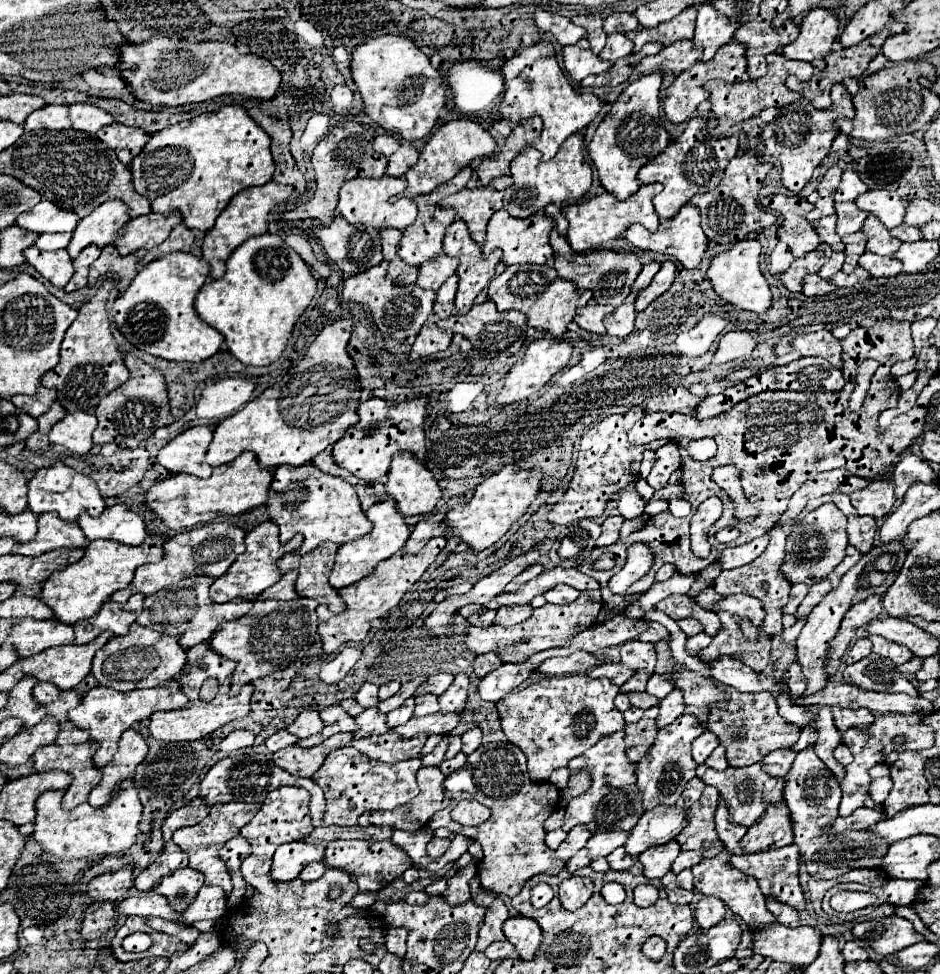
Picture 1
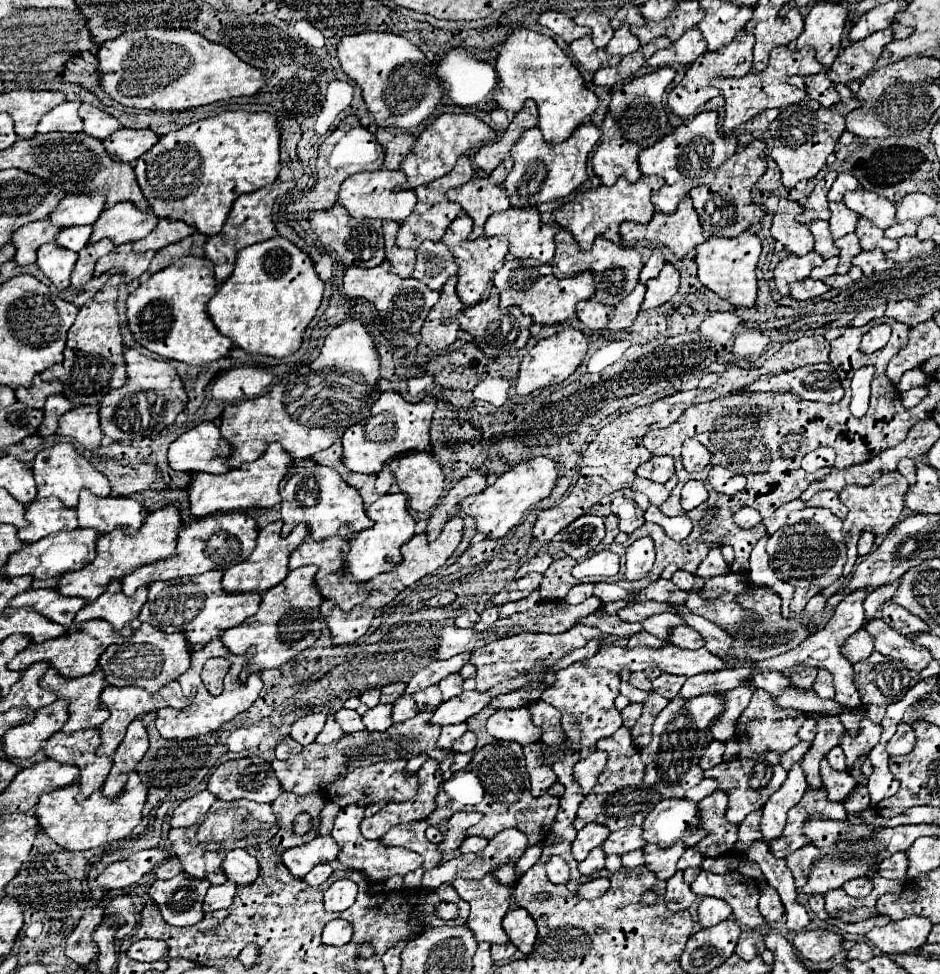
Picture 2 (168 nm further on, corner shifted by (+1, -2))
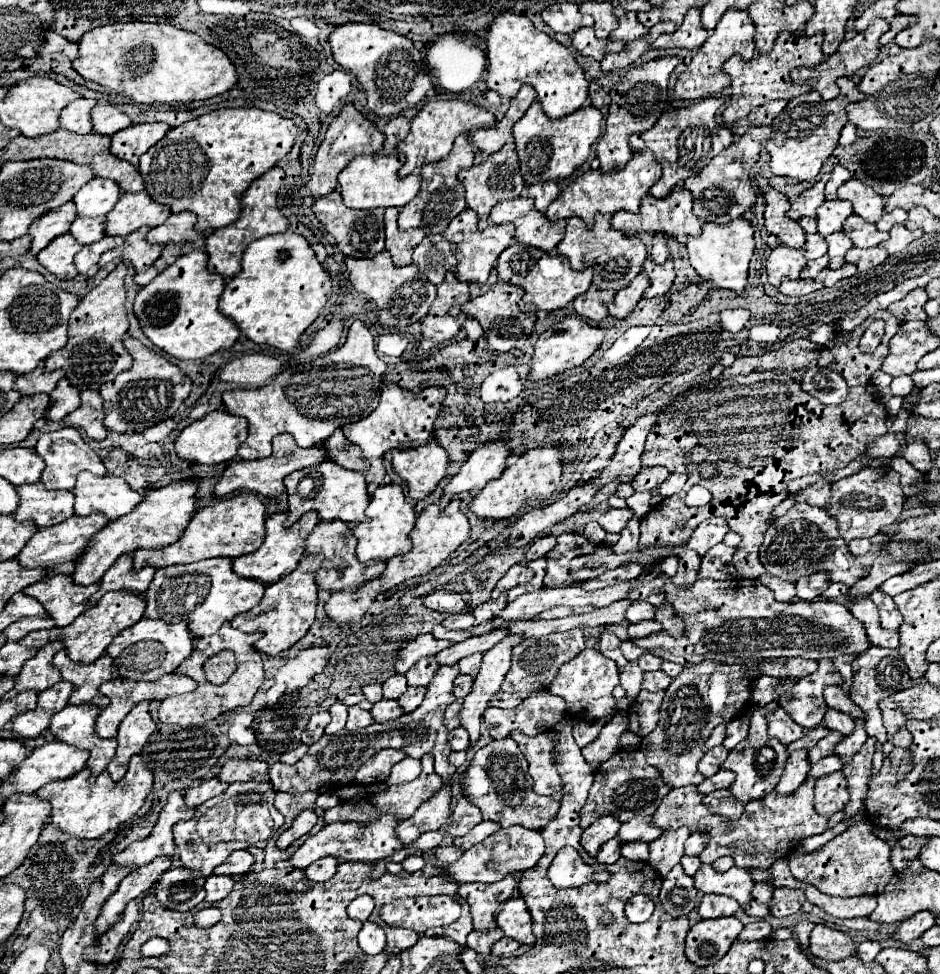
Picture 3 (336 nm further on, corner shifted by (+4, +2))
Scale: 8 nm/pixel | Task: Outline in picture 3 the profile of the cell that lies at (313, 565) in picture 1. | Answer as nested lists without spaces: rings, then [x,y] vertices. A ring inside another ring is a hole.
[[[332,521],[332,523],[318,523],[310,537],[306,539],[306,551],[304,555],[324,555],[322,567],[318,571],[318,587],[328,589],[328,591],[344,591],[348,587],[358,587],[370,579],[376,579],[384,571],[384,561],[380,563],[358,563],[356,559],[356,539],[350,533],[346,523]]]

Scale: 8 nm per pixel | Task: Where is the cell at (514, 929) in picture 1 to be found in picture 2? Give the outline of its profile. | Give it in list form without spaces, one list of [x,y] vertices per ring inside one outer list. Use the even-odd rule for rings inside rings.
[[[517,907],[511,909],[505,917],[503,917],[503,929],[509,935],[509,941],[521,951],[521,953],[531,953],[535,937],[537,937],[537,925],[533,921],[533,917]]]

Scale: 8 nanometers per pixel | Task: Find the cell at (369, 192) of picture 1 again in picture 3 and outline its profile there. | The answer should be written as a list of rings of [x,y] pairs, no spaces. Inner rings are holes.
[[[394,153],[390,157],[384,155],[372,155],[372,157],[356,157],[344,171],[338,175],[338,187],[340,195],[344,199],[344,205],[350,209],[376,209],[376,207],[404,207],[410,203],[420,189],[420,177],[408,175],[404,179],[398,177],[398,169],[402,167],[404,157]]]

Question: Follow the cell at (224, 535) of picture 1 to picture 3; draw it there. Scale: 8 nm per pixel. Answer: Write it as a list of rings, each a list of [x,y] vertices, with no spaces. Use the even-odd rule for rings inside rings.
[[[252,493],[234,495],[232,499],[220,499],[214,505],[196,511],[184,535],[172,547],[164,547],[160,551],[136,551],[134,569],[140,571],[146,565],[154,569],[164,569],[170,565],[186,565],[210,557],[236,559],[244,553],[252,553],[262,545],[264,539],[264,513],[266,513],[264,503]]]

